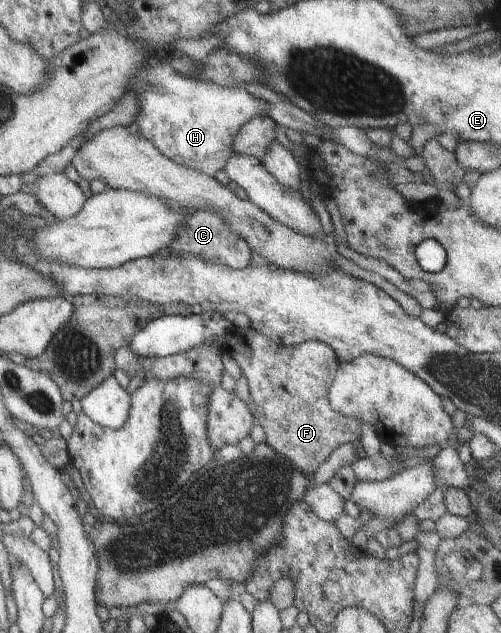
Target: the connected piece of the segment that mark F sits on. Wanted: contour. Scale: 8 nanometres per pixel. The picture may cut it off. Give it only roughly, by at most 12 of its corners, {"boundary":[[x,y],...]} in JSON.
{"boundary":[[251,326],[137,361],[213,390],[247,379],[264,442],[312,475],[361,421],[330,406],[326,343],[285,347]]}

